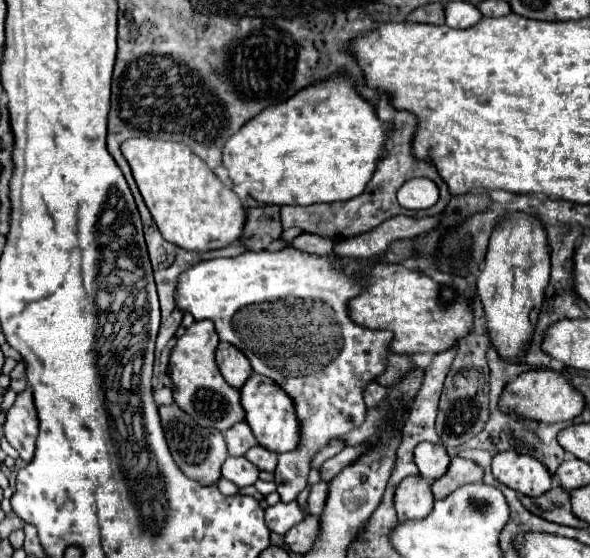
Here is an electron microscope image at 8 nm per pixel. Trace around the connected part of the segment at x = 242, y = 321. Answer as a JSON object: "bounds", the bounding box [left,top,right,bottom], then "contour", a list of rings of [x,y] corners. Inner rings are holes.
{"bounds":[177,248,393,502],"contour":[[[283,248],[279,252],[269,252],[269,250],[261,250],[261,252],[245,252],[245,254],[239,254],[235,258],[213,258],[213,260],[203,260],[199,264],[195,264],[193,268],[185,270],[181,276],[179,276],[179,284],[177,284],[177,306],[185,312],[191,312],[195,320],[213,320],[215,326],[217,326],[217,334],[223,342],[229,342],[233,344],[235,348],[239,348],[251,362],[253,370],[257,374],[263,374],[267,378],[273,378],[293,400],[295,404],[295,412],[297,412],[297,420],[301,424],[301,436],[299,436],[299,444],[295,450],[291,452],[285,452],[285,454],[279,454],[279,464],[277,464],[277,470],[275,470],[275,482],[277,482],[277,492],[281,494],[281,502],[291,502],[297,498],[297,494],[307,486],[307,474],[311,470],[311,460],[315,458],[317,452],[321,452],[325,446],[329,446],[333,440],[345,436],[347,432],[351,432],[353,428],[361,426],[365,422],[365,416],[367,416],[367,408],[365,408],[365,402],[363,402],[363,392],[365,392],[365,384],[371,384],[371,382],[377,382],[377,376],[381,376],[381,372],[385,372],[387,368],[387,356],[391,354],[389,352],[389,340],[393,340],[393,332],[383,332],[383,330],[369,330],[369,328],[361,328],[359,324],[353,324],[353,320],[349,320],[349,300],[353,300],[355,296],[359,296],[363,292],[363,284],[361,280],[371,272],[373,264],[383,264],[387,262],[387,252],[375,256],[375,258],[369,258],[369,260],[363,260],[361,264],[361,272],[359,274],[351,274],[347,276],[345,274],[345,264],[341,262],[341,256],[337,256],[335,252],[329,252],[329,254],[309,254],[309,252],[301,252],[297,248]]]}

